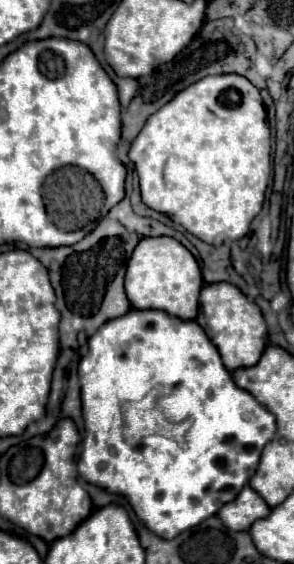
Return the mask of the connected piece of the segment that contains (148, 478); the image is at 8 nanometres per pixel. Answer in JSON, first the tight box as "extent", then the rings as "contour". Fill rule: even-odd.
{"extent":[78,311,276,539],"contour":[[[130,311],[102,325],[90,337],[88,347],[78,367],[86,427],[78,463],[82,479],[108,493],[124,495],[138,519],[162,539],[174,539],[182,531],[216,515],[220,505],[234,501],[236,493],[240,493],[240,489],[248,485],[252,473],[256,473],[262,447],[272,441],[276,433],[276,419],[248,391],[234,385],[232,375],[222,365],[220,353],[206,333],[194,321],[182,321],[164,311]],[[156,389],[166,389],[160,407],[168,421],[190,421],[182,443],[160,435],[136,441],[124,433],[122,405],[138,403]]]}

